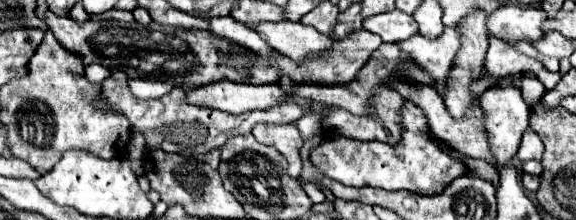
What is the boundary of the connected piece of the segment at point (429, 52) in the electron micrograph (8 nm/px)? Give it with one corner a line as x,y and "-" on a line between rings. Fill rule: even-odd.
445,27
445,31
429,41
419,33
401,41
401,51
409,55
415,63
421,63
425,71
433,75
433,79
447,81
449,71
453,69
453,59
461,49
461,33
455,27

